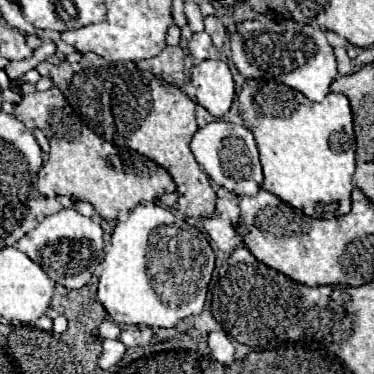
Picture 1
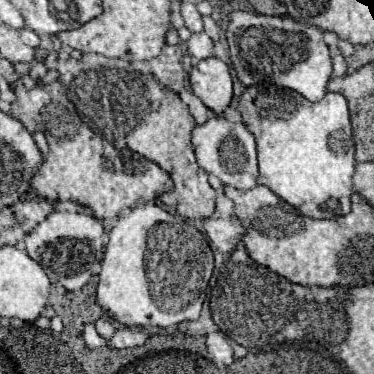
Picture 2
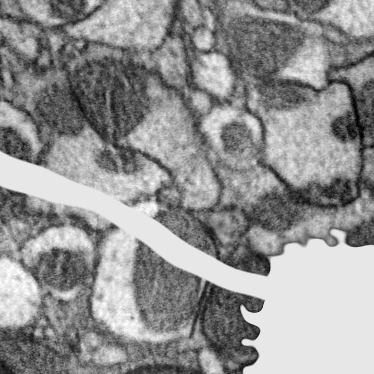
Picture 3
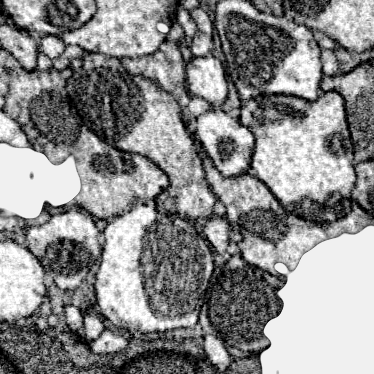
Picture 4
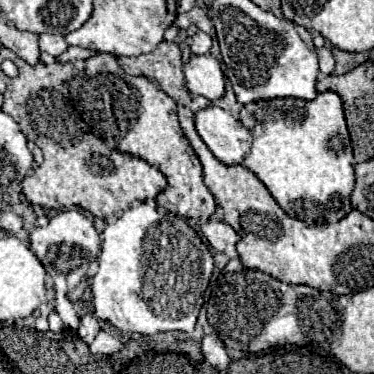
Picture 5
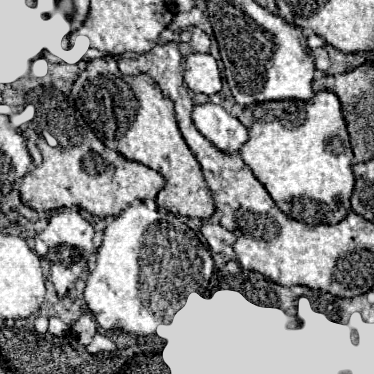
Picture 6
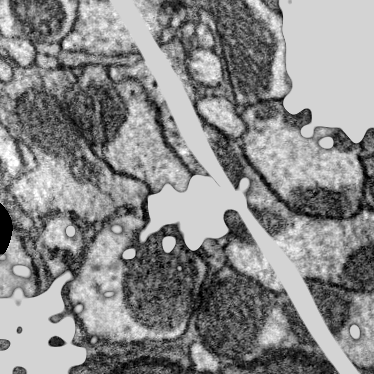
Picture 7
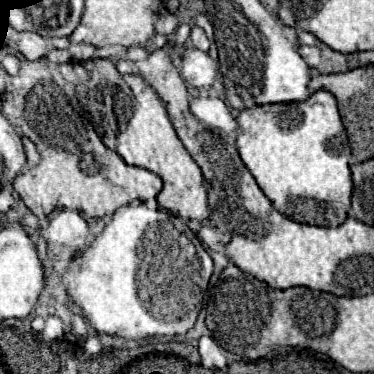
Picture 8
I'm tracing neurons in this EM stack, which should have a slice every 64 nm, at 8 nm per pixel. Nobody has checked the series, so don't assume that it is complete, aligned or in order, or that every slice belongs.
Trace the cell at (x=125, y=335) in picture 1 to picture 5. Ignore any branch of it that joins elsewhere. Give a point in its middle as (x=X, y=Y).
(x=104, y=343)

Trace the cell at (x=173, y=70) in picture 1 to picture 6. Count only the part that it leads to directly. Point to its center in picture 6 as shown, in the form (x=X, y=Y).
(x=349, y=259)

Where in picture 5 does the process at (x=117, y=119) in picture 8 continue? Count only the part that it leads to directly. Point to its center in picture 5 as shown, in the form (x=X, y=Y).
(x=132, y=114)

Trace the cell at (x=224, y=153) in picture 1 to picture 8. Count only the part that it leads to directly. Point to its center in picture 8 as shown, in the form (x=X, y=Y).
(x=213, y=112)

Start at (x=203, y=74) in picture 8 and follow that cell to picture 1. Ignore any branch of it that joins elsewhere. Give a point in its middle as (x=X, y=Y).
(x=214, y=84)

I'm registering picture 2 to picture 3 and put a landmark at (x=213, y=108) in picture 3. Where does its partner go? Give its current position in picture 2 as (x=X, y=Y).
(x=209, y=117)

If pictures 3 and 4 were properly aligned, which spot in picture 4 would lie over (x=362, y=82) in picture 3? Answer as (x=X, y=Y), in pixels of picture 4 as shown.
(x=357, y=93)

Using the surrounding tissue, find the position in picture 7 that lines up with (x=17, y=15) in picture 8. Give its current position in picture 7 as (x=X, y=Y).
(x=7, y=22)

